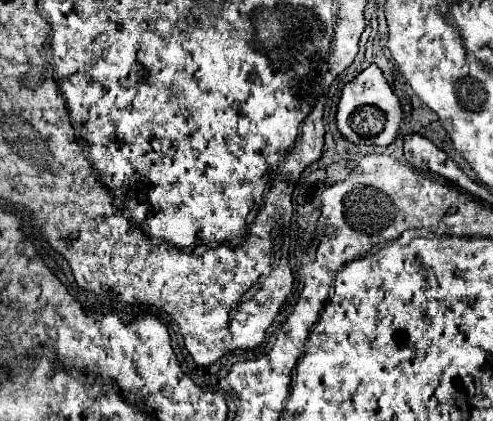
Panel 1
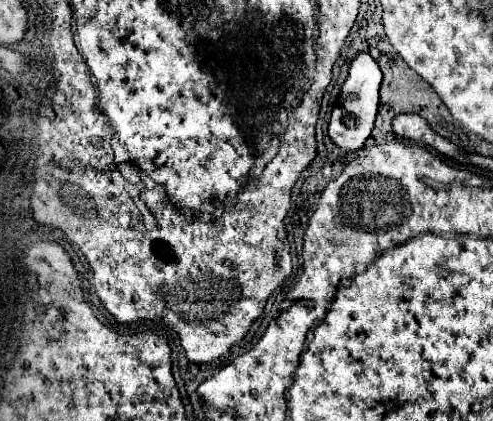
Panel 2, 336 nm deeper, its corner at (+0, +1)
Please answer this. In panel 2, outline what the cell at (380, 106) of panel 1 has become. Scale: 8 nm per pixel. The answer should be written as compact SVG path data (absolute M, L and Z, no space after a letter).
M358 53L358 57L352 61L348 79L340 89L338 103L332 109L330 125L328 125L328 135L330 139L342 149L342 151L356 151L364 147L364 141L370 137L378 113L378 89L382 81L382 71L378 63L368 55L368 53Z

